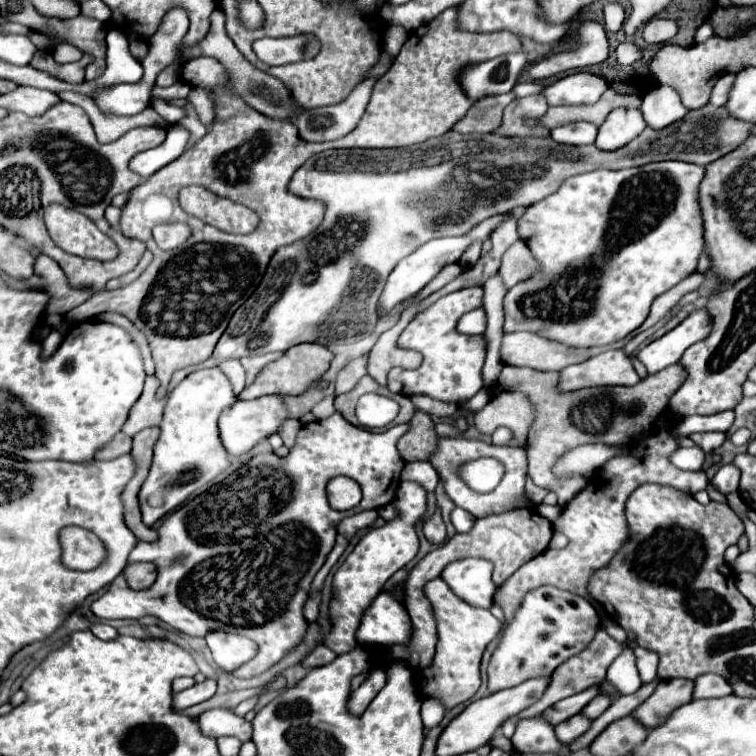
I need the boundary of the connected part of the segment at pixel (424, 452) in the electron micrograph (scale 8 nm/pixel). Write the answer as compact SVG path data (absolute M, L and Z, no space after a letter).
M418 410L410 420L410 432L398 440L398 450L406 462L430 460L438 444L438 434L434 430L432 418Z

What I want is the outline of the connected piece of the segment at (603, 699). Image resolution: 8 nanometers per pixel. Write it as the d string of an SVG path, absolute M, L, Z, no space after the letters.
M598 694L584 710L582 710L582 714L586 714L586 716L590 716L592 720L596 720L610 704L612 704L612 696L608 696L608 694Z

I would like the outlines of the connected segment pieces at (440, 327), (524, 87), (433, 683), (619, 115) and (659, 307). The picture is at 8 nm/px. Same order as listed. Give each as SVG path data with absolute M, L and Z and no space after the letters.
M464 288L450 294L448 302L448 318L444 318L444 296L420 312L408 328L400 334L398 346L418 350L424 360L420 368L406 370L406 368L392 368L388 372L388 390L402 396L424 394L440 402L454 402L460 404L484 388L482 380L482 366L486 360L486 338L484 334L466 336L456 330L456 324L462 314L482 306L482 288Z
M524 82L524 84L518 84L518 86L514 88L514 94L516 94L518 98L522 98L522 96L530 96L530 94L540 94L544 88L546 88L546 86L544 86L544 84L538 84L538 82Z
M440 578L426 584L426 596L434 604L434 616L438 620L438 646L430 670L416 674L416 686L422 696L438 696L444 700L446 708L454 708L472 698L480 688L480 658L502 630L502 622L494 618L490 610L474 608L458 598Z
M616 108L608 114L606 122L598 128L596 146L602 150L620 148L622 144L634 140L644 128L646 122L638 108Z
M670 288L668 292L664 292L662 296L658 296L658 298L654 300L654 304L652 304L652 310L650 310L646 322L644 322L636 332L632 332L630 336L636 336L638 332L642 332L642 330L654 326L658 320L662 320L662 318L678 304L678 300L680 300L684 294L688 294L688 292L672 292L672 288Z

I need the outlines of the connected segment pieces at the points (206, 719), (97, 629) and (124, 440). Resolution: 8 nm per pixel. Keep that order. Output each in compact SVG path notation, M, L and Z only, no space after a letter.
M214 708L200 716L200 728L206 736L218 738L218 736L236 736L250 740L252 736L252 724L244 718L236 716L228 708Z
M96 624L96 626L92 626L92 634L98 636L98 638L102 638L102 640L114 640L114 638L118 636L116 628L106 626L106 624Z
M116 434L106 446L102 446L98 452L96 452L96 460L112 460L116 456L122 456L122 454L128 454L132 450L132 438L128 438L126 434Z

